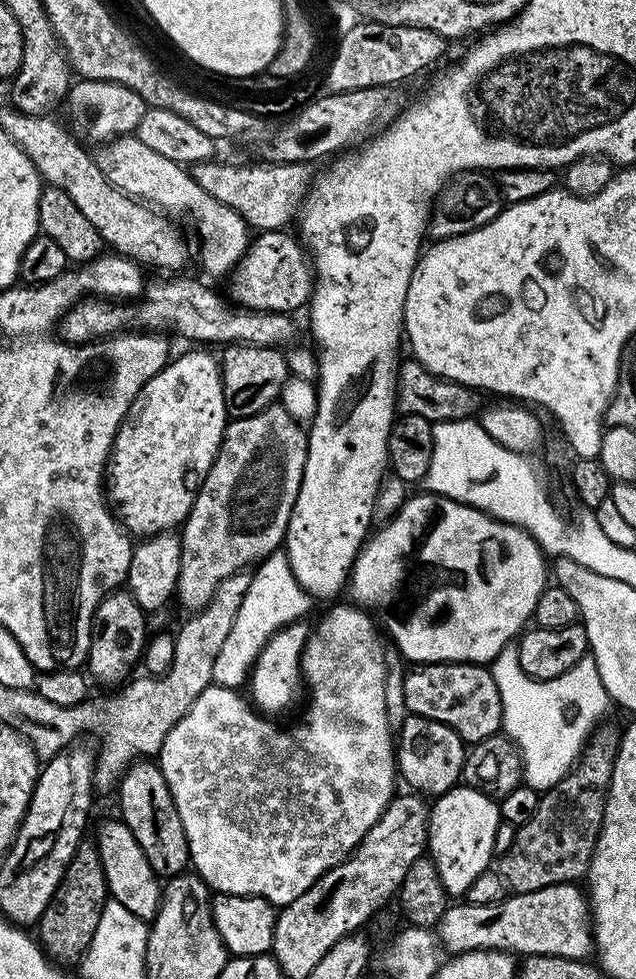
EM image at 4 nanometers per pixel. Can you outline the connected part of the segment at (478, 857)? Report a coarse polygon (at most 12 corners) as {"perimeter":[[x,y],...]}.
{"perimeter":[[465,784],[433,801],[427,851],[449,897],[489,871],[499,803]]}

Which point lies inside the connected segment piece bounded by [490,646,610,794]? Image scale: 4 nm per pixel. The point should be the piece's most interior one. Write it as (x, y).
(551, 720)

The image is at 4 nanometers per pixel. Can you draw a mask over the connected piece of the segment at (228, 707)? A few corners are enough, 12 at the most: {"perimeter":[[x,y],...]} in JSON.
{"perimeter":[[347,603],[289,728],[209,684],[158,763],[209,889],[294,902],[397,795]]}

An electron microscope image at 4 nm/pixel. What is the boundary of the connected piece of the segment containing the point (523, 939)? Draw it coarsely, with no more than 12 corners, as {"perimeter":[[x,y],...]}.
{"perimeter":[[575,883],[449,903],[448,954],[584,960],[590,904]]}

